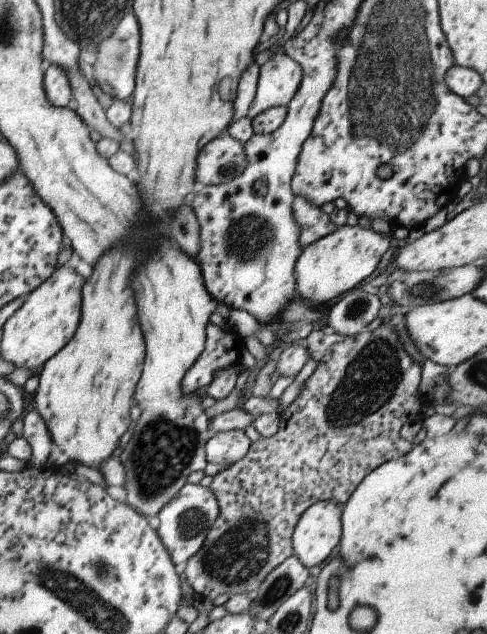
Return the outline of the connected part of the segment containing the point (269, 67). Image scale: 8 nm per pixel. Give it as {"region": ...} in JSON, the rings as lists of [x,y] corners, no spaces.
{"region":[[[277,51],[259,67],[252,106],[248,119],[272,107],[285,107],[298,90],[300,67],[282,51]]]}

